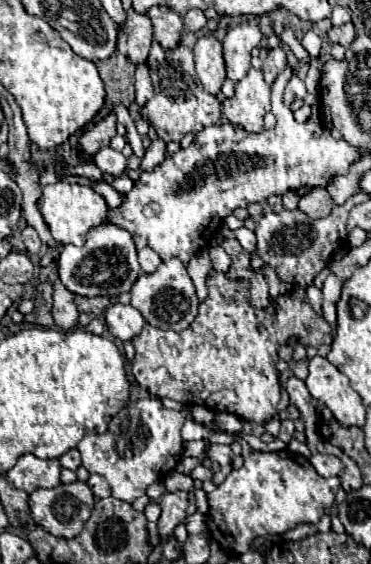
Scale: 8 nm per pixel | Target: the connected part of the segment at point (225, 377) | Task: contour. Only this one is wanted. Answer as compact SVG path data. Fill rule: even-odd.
M210 272L208 280L208 298L200 304L200 312L196 320L180 332L164 332L150 324L144 324L142 332L132 340L136 358L132 364L132 376L140 384L140 388L148 390L152 396L166 396L180 404L188 406L206 406L212 412L232 412L246 422L266 424L276 414L276 406L280 400L280 380L278 380L278 346L286 344L288 338L300 340L304 346L322 346L332 342L332 328L330 324L312 310L306 300L306 292L300 286L294 286L292 292L278 298L278 310L266 308L256 310L250 306L248 298L248 282L238 280L232 282L226 274Z

